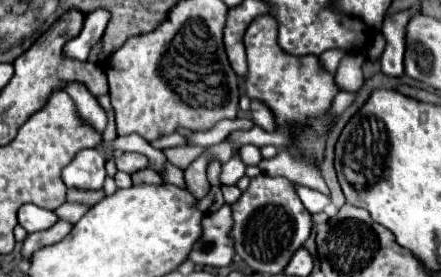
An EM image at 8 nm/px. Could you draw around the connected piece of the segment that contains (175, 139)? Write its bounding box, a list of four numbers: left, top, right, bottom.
[149,134,185,150]

